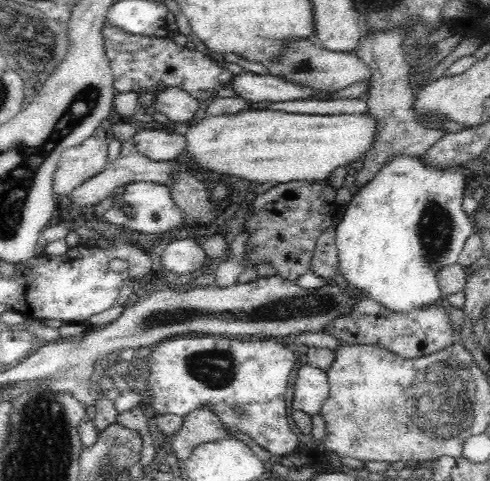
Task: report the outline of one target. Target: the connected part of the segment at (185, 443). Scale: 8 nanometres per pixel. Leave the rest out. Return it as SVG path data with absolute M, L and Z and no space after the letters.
M200 407L183 417L180 430L172 436L171 448L178 460L186 462L200 443L214 442L229 435L230 432L212 409Z

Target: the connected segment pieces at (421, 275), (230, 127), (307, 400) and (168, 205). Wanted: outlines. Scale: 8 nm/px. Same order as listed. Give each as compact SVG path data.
M413 156L388 160L388 164L354 194L335 231L340 274L348 286L364 292L396 314L436 304L444 297L436 276L445 267L458 263L466 240L474 234L473 222L462 209L464 188L466 181L459 168L436 170L423 158Z
M257 109L255 111L240 111L238 114L222 114L222 116L206 116L196 124L190 124L188 130L184 134L186 139L186 152L184 152L184 158L186 164L191 164L192 168L202 168L202 170L208 170L217 176L217 178L224 179L225 176L240 176L240 178L246 178L246 180L252 180L252 182L276 182L287 183L292 181L308 181L308 182L327 182L328 176L340 168L340 166L346 166L350 162L358 164L362 159L362 156L372 148L372 142L374 142L374 130L378 126L378 121L370 115L366 114L333 114L333 115L316 115L316 114L290 114L288 112L280 112L279 110Z
M308 364L302 365L294 385L293 409L309 414L319 414L329 395L327 371Z
M132 182L125 186L123 198L116 206L105 213L105 220L110 224L123 227L123 230L136 231L142 234L163 234L173 229L180 229L188 221L183 211L176 206L170 193L170 187L152 182Z

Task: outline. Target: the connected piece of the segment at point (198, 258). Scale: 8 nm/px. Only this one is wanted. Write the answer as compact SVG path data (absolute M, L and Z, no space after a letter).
M173 240L162 252L162 267L178 274L194 273L208 264L208 257L194 240Z

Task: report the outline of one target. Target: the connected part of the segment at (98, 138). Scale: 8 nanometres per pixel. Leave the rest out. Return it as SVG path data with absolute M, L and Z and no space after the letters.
M106 120L90 138L64 150L55 170L53 193L68 196L77 186L100 174L108 163L108 144L112 140L112 124Z

